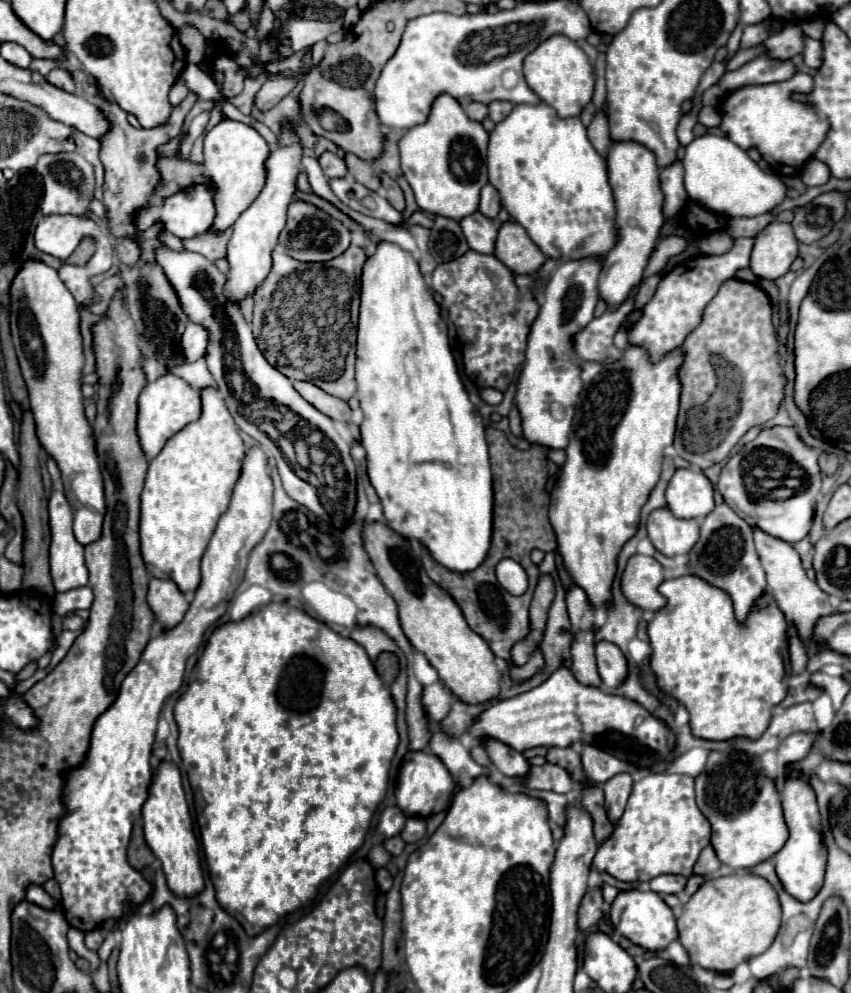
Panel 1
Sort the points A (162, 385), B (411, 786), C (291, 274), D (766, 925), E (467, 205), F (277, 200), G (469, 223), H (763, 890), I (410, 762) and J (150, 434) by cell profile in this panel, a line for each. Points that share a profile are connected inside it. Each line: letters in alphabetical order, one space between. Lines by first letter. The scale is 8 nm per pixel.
A J
B I
C
D H
E
F
G

